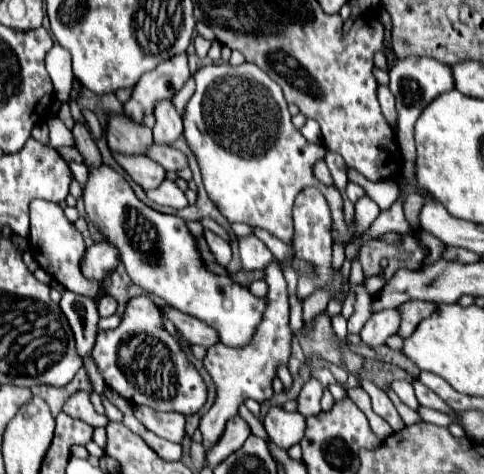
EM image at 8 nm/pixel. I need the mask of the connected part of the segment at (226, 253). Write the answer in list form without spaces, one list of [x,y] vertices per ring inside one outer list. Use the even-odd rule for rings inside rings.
[[[205,231],[205,241],[207,241],[211,253],[215,255],[215,263],[225,267],[231,261],[231,245],[211,231]]]

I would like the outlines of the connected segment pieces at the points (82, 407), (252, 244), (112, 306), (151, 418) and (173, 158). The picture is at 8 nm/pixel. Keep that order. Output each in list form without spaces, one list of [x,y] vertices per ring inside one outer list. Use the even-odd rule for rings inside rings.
[[[75,393],[73,397],[69,397],[67,403],[63,405],[63,411],[75,419],[85,421],[91,427],[107,427],[107,423],[109,423],[107,417],[99,415],[93,409],[93,405],[89,401],[89,393]]]
[[[249,235],[249,237],[239,237],[237,239],[237,245],[239,245],[239,255],[241,255],[241,269],[245,273],[253,273],[253,271],[259,271],[263,269],[267,263],[273,261],[273,255],[271,251],[255,237],[255,235]]]
[[[103,295],[99,301],[99,315],[101,317],[109,317],[117,311],[117,301],[111,295]]]
[[[135,407],[135,417],[155,435],[171,443],[181,443],[185,437],[185,417],[177,413],[161,413],[149,407]]]
[[[153,143],[145,151],[145,157],[155,159],[155,163],[161,163],[161,167],[165,167],[165,171],[177,171],[181,167],[187,167],[187,157],[181,151],[169,147],[169,145]]]

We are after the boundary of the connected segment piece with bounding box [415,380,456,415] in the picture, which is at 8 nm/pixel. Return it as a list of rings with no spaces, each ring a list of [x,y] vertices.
[[[415,381],[415,395],[419,404],[425,407],[430,407],[449,415],[454,415],[456,412],[453,411],[446,403],[433,391],[425,387],[420,381]]]

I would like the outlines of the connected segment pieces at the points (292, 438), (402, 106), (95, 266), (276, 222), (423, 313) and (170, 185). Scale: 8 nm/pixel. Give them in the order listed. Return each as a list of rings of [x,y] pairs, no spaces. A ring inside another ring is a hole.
[[[271,407],[265,417],[265,431],[279,449],[289,449],[303,439],[305,417],[297,411],[287,413],[281,407]]]
[[[407,57],[399,59],[395,67],[389,71],[389,89],[395,95],[395,107],[397,107],[397,117],[399,117],[399,147],[405,159],[415,161],[415,121],[419,113],[431,103],[437,95],[451,91],[453,89],[453,75],[451,67],[445,63],[439,63],[435,59],[427,57]]]
[[[101,241],[87,249],[87,257],[83,259],[83,273],[91,279],[103,281],[115,267],[119,265],[119,253],[113,243]]]
[[[229,63],[209,65],[195,73],[195,81],[195,93],[183,111],[183,137],[199,163],[207,195],[227,221],[261,227],[291,243],[293,199],[305,187],[315,187],[331,207],[335,241],[341,239],[347,245],[347,239],[355,235],[355,223],[347,229],[341,193],[319,183],[313,175],[315,161],[323,159],[327,151],[323,145],[309,143],[293,127],[281,87],[253,63],[239,67]]]
[[[407,301],[407,303],[403,303],[399,307],[401,325],[399,325],[397,335],[407,339],[417,329],[417,325],[423,319],[427,319],[433,311],[435,311],[435,303],[425,303],[425,301]]]
[[[163,181],[157,189],[147,191],[147,197],[149,197],[153,203],[167,205],[167,207],[173,207],[173,209],[183,209],[183,207],[187,207],[185,193],[183,193],[173,181]]]

